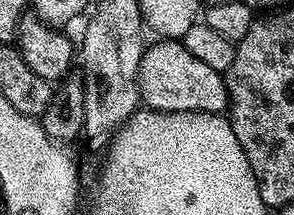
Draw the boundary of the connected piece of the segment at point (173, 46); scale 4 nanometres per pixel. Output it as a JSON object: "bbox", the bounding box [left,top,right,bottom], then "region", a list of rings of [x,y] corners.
{"bbox":[137,38,229,113],"region":[[[161,38],[144,49],[137,70],[137,90],[148,107],[158,111],[199,111],[224,113],[229,107],[229,92],[222,73],[211,70],[191,55],[177,38]]]}

